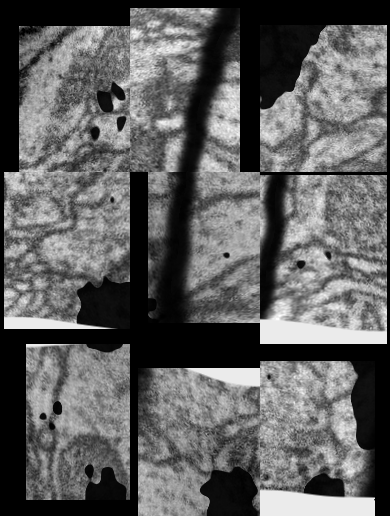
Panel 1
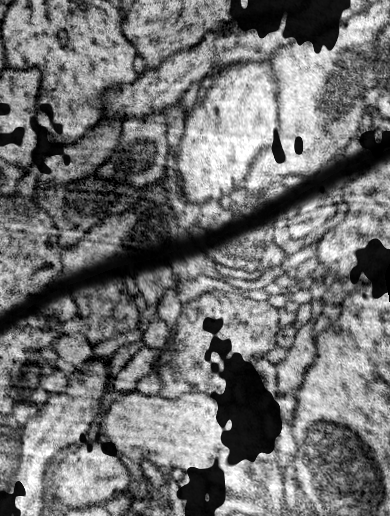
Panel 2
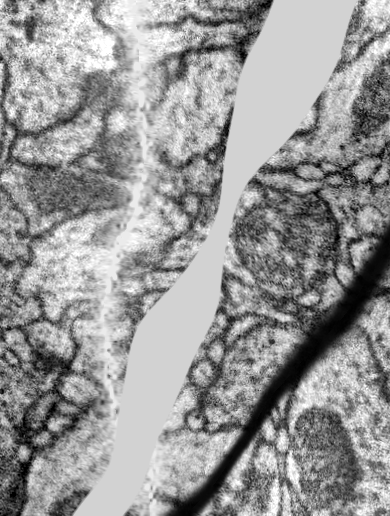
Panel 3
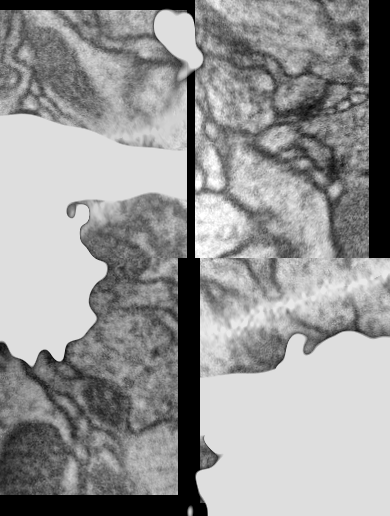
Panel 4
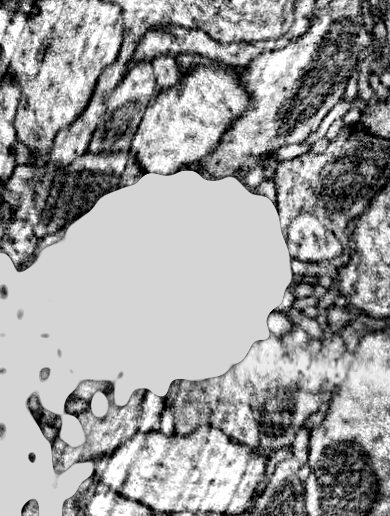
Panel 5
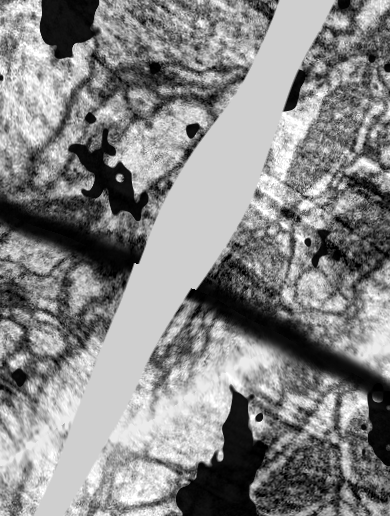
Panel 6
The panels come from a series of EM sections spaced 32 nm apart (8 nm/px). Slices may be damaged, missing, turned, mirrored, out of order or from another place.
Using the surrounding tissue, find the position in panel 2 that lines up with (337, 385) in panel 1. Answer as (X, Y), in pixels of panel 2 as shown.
(73, 232)

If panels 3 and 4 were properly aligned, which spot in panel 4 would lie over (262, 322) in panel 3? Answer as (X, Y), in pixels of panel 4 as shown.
(141, 313)

